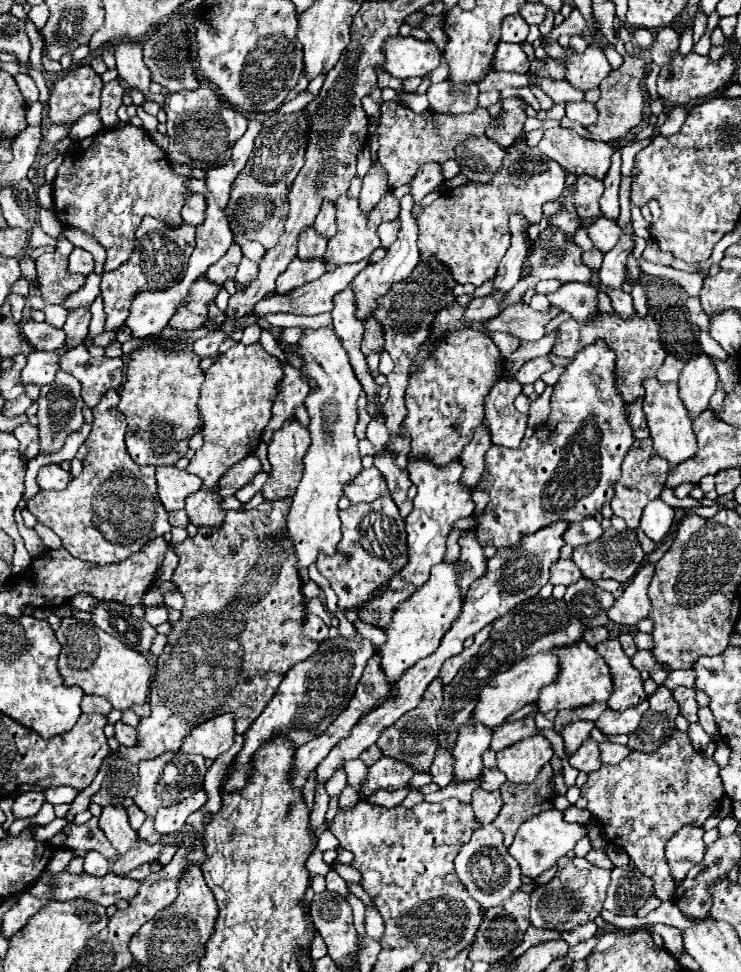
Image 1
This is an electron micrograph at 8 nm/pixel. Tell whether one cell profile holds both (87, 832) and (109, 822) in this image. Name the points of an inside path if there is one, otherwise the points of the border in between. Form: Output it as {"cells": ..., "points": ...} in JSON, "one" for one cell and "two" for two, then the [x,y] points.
{"cells":"two","points":[[99,818],[100,829],[102,829],[102,831],[105,833],[105,836],[107,837],[107,840],[112,844],[112,847],[116,849],[117,856]]}

